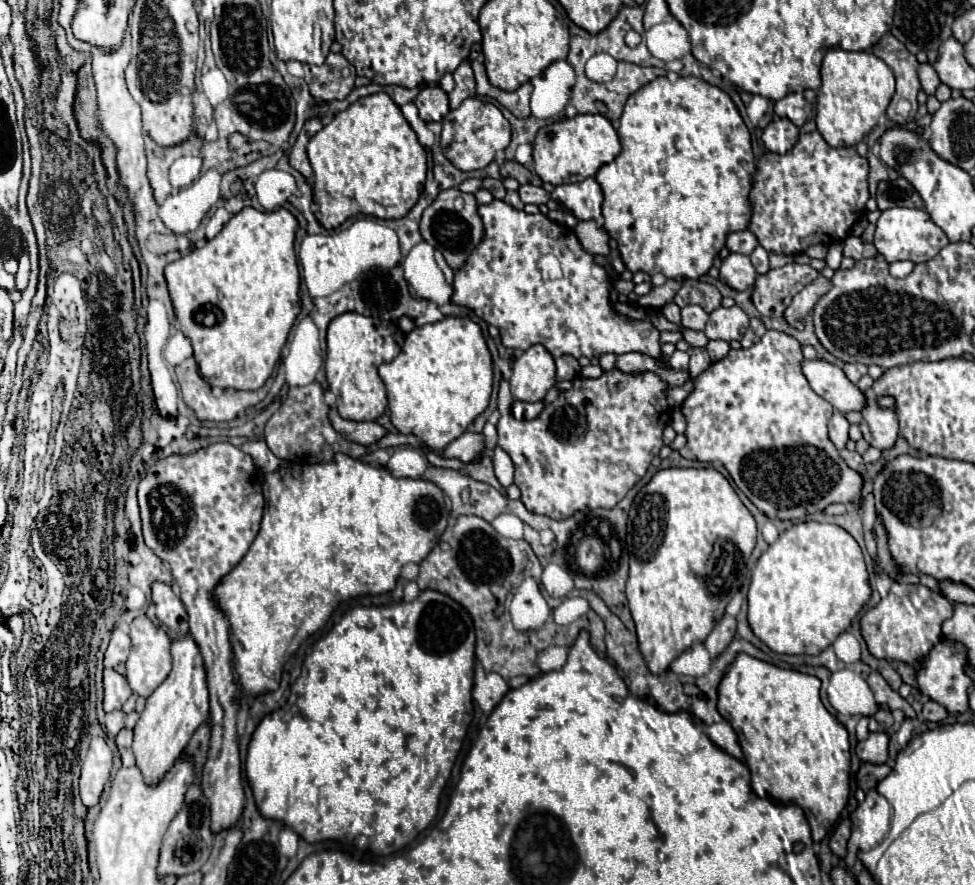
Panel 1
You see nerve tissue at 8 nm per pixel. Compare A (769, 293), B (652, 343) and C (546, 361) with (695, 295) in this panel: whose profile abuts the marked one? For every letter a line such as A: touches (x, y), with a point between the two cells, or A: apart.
A: apart
B: apart
C: apart

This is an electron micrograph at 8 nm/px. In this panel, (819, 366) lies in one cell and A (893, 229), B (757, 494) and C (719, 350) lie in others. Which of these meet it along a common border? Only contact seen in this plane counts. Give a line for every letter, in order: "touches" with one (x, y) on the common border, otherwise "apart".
A: apart
B: touches (811, 386)
C: apart

